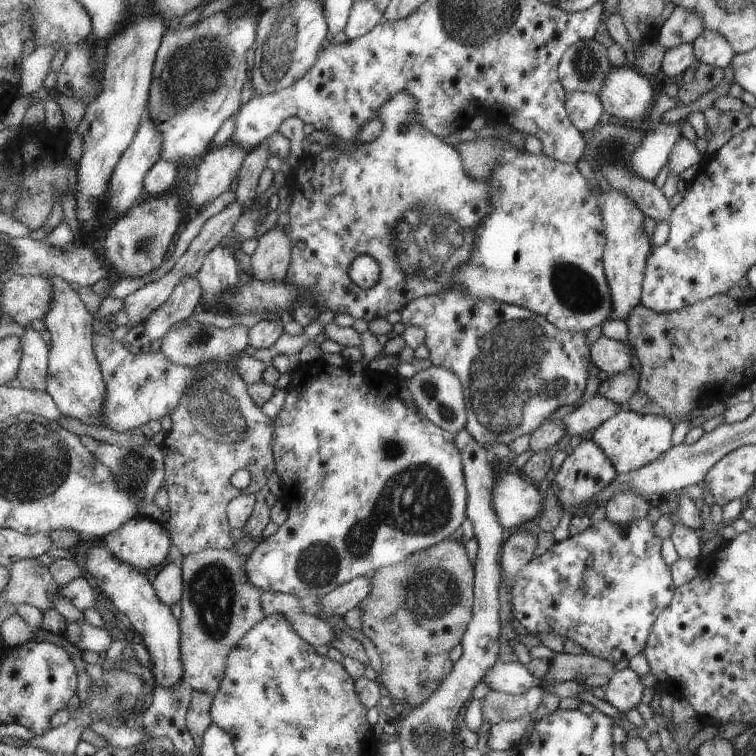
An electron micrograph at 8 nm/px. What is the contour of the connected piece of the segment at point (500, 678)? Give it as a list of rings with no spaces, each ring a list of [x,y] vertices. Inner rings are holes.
[[[498,662],[484,674],[484,682],[491,690],[510,695],[522,695],[530,688],[540,685],[540,679],[534,678],[520,662]]]

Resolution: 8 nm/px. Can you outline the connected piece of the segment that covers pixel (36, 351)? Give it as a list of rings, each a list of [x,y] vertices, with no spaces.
[[[29,325],[22,337],[25,356],[20,370],[21,387],[29,390],[48,391],[50,379],[51,346],[46,342],[42,332]]]

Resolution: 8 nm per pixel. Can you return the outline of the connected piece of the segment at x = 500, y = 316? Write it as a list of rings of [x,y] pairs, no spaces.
[[[452,285],[451,289],[447,292],[420,297],[410,302],[407,306],[404,306],[400,312],[402,314],[401,322],[405,324],[406,327],[420,326],[420,328],[424,329],[426,334],[426,336],[424,336],[424,344],[430,352],[429,359],[432,361],[433,365],[448,368],[448,370],[452,370],[452,372],[460,378],[467,416],[465,428],[471,432],[471,435],[478,440],[479,444],[508,445],[518,437],[534,432],[556,408],[564,406],[569,409],[585,394],[586,382],[590,374],[589,363],[592,363],[585,332],[564,332],[558,330],[558,328],[548,322],[544,316],[535,314],[526,308],[516,306],[516,304],[498,302],[498,300],[494,300],[494,298],[472,298],[470,294],[464,294],[464,292],[455,285]]]

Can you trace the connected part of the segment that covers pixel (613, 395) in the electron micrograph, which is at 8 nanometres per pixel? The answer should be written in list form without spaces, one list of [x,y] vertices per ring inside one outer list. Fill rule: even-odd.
[[[630,367],[624,372],[610,375],[604,382],[601,382],[598,394],[602,398],[616,402],[618,406],[626,407],[638,389],[639,373],[633,367]]]

